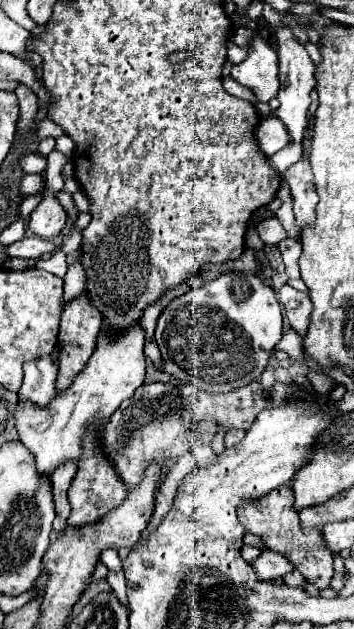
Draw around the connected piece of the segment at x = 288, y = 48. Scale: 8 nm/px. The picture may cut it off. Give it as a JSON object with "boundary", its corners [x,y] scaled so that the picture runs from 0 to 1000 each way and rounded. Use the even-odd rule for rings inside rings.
{"boundary":[[[814,41],[785,45],[780,51],[780,70],[785,70],[785,111],[791,111],[791,143],[785,143],[785,162],[791,169],[780,175],[768,175],[757,165],[729,162],[723,175],[734,181],[734,188],[785,188],[814,216],[819,226],[814,229],[842,229],[859,219],[859,207],[870,197],[870,172],[876,172],[876,146],[887,143],[893,130],[887,130],[887,102],[870,89],[870,83],[859,79],[859,73],[847,73],[825,54],[825,48]]]}

